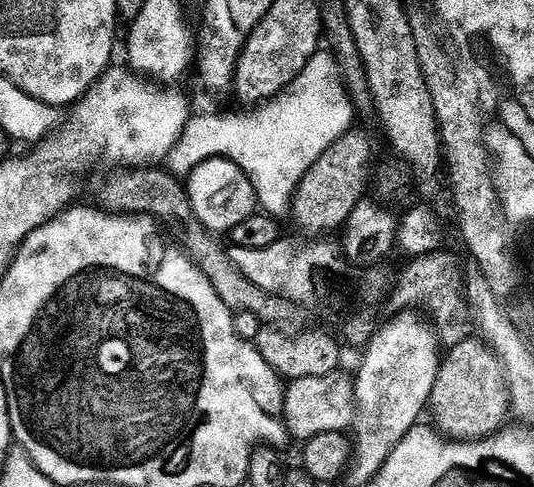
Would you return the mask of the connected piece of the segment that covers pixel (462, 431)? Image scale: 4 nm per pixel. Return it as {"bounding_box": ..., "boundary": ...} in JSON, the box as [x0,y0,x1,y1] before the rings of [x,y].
{"bounding_box":[429,338,510,440],"boundary":[[[468,338],[446,351],[433,386],[429,410],[435,416],[436,427],[452,439],[474,440],[493,435],[509,414],[510,398],[503,390],[502,366],[495,361],[490,347],[477,340]]]}

